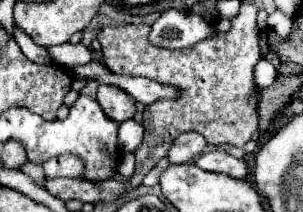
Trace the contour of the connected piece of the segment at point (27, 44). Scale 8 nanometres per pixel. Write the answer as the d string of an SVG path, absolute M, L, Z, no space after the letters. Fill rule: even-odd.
M16 27L16 43L20 45L22 53L24 53L28 59L32 59L34 63L40 63L40 65L52 65L52 63L54 63L52 57L48 55L48 49L36 45L36 43L34 43L24 31L20 31L18 27Z

